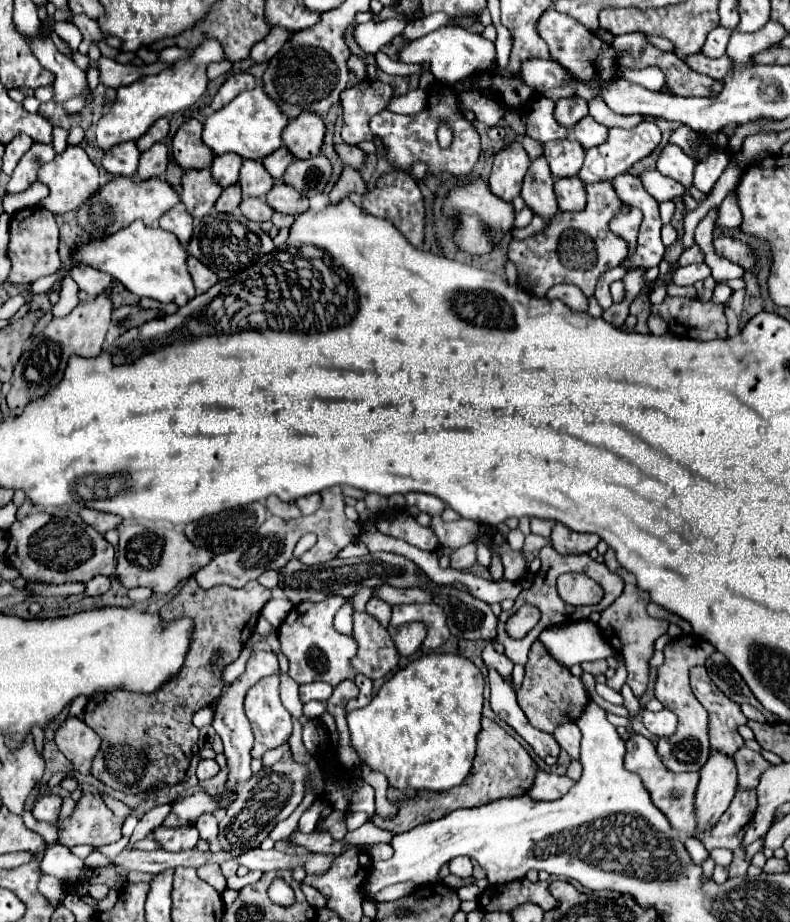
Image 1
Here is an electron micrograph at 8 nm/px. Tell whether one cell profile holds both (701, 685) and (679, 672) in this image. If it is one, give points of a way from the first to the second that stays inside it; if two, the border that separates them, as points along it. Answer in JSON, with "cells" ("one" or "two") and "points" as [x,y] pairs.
{"cells":"two","points":[[705,666],[697,666],[690,671],[690,683],[696,699],[708,712],[708,733],[712,751]]}

